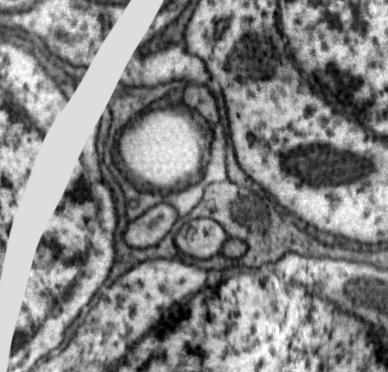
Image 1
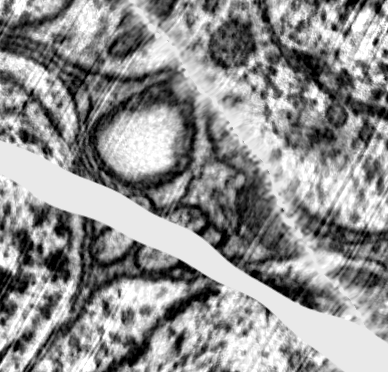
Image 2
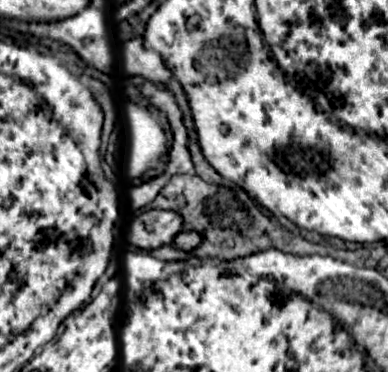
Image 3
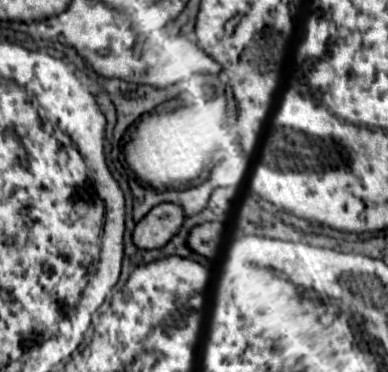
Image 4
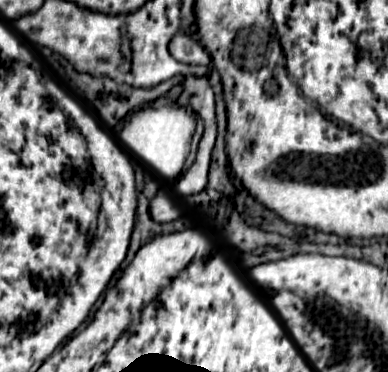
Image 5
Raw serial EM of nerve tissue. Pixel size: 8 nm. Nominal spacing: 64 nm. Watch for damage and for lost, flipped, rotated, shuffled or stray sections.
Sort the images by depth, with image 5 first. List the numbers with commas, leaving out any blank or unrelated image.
5, 4, 1, 3, 2

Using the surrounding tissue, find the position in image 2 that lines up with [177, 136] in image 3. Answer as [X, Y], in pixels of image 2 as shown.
[208, 122]

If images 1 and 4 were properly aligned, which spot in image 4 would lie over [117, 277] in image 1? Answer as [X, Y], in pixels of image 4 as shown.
[121, 279]

